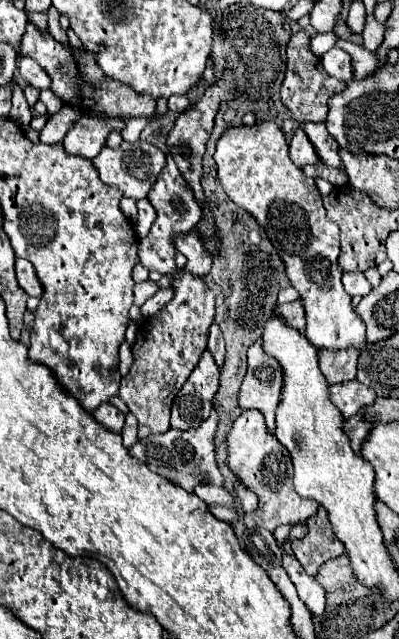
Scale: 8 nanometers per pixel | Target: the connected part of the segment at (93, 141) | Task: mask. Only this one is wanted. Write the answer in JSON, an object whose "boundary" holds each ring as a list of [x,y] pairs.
{"boundary":[[[80,115],[74,123],[74,127],[64,137],[64,149],[70,155],[80,155],[86,159],[94,159],[102,147],[106,145],[106,139],[112,131],[122,133],[124,121],[118,119],[96,119]]]}

